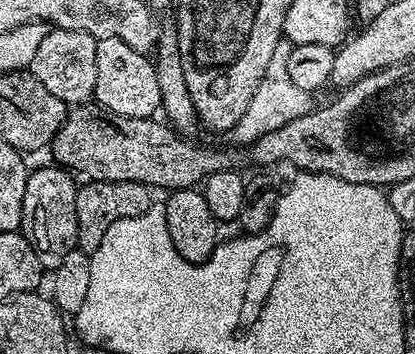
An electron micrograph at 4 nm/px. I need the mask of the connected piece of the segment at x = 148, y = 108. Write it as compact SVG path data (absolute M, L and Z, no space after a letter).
M119 37L99 39L95 49L95 89L93 90L96 106L103 107L111 113L119 113L123 117L154 118L161 111L161 90L157 68L154 60L151 61L149 58L146 52L131 49L127 41L119 41Z

